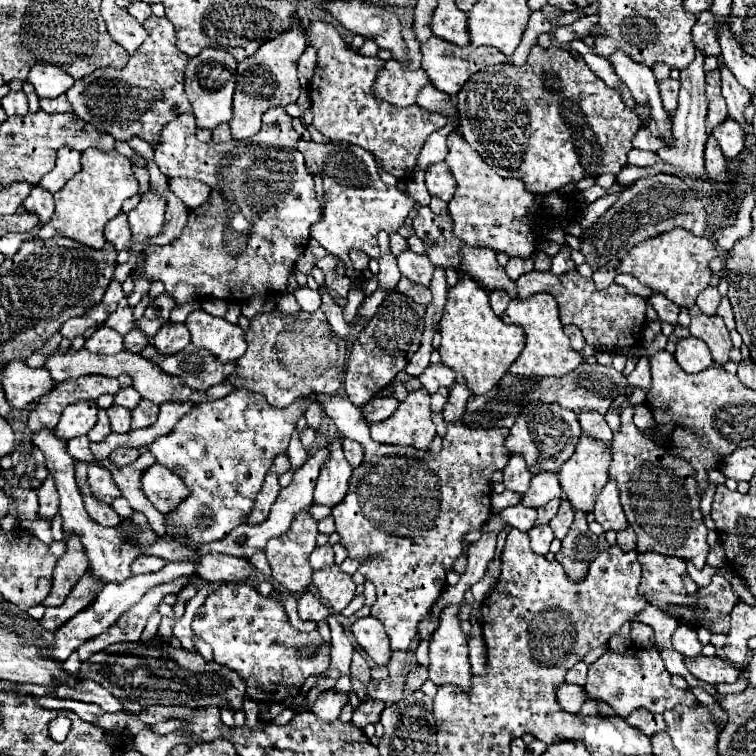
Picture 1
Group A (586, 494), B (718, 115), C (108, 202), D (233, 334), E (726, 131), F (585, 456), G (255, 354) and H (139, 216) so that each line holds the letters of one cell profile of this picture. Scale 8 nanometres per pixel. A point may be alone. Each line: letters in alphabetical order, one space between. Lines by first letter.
A F
B
C
D
E
G
H

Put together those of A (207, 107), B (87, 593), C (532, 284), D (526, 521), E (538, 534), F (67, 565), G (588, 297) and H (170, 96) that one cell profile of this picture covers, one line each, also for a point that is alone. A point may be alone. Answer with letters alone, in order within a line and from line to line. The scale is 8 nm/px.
A
B
C G
D
E
F
H

